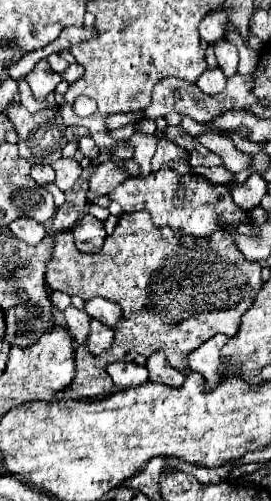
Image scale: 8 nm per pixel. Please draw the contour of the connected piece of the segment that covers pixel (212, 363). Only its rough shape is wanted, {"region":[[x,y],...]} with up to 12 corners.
{"region":[[215,335],[187,355],[187,369],[205,377],[207,391],[221,381],[221,347]]}

